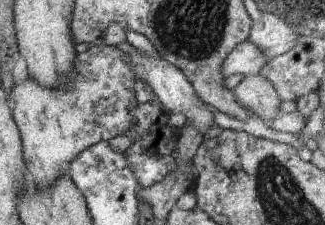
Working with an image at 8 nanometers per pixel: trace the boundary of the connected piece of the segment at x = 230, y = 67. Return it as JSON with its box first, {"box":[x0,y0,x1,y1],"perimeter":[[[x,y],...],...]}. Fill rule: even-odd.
{"box":[221,40,270,77],"perimeter":[[[246,40],[244,43],[238,44],[224,60],[221,65],[221,74],[224,77],[236,74],[242,74],[244,77],[258,75],[268,60],[270,59],[266,59],[265,55],[258,50],[258,46]]]}

